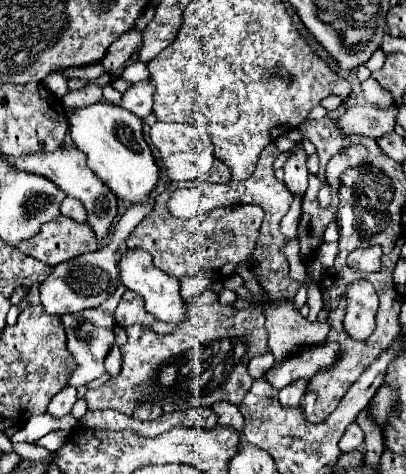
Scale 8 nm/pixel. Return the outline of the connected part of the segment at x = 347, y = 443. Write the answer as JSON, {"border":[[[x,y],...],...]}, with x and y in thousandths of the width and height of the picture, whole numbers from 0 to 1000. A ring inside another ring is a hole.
{"border":[[[874,890],[860,895],[860,903],[850,907],[845,924],[835,928],[835,945],[840,945],[840,954],[850,954],[850,958],[865,954],[865,949],[899,954],[894,907],[889,907]]]}

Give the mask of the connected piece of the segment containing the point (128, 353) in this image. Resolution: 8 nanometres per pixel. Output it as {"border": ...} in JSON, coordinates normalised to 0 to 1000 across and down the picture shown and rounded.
{"border":[[[520,641],[470,646],[466,675],[426,696],[426,705],[387,709],[382,700],[367,700],[367,692],[328,688],[313,692],[313,726],[298,730],[303,747],[303,776],[298,789],[249,810],[239,823],[214,823],[214,857],[219,865],[288,865],[303,873],[328,873],[328,861],[342,852],[342,844],[377,844],[397,852],[401,869],[426,865],[456,865],[456,861],[485,861],[485,857],[520,857],[525,848],[559,844],[574,852],[594,852],[599,835],[613,827],[623,802],[608,785],[608,768],[618,755],[643,751],[663,743],[658,730],[658,692],[653,692],[653,662],[648,650],[603,650],[603,654],[574,654],[569,646],[549,641]]]}

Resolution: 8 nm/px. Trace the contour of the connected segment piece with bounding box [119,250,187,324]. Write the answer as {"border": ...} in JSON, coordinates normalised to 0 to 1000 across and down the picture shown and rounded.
{"border":[[[308,527],[308,540],[293,549],[293,578],[298,578],[298,595],[313,603],[313,612],[328,612],[352,624],[362,654],[387,675],[421,679],[421,684],[446,684],[461,675],[461,641],[451,637],[451,629],[441,620],[441,591],[426,582],[411,582],[392,565],[382,565],[372,553],[372,540],[362,532]]]}

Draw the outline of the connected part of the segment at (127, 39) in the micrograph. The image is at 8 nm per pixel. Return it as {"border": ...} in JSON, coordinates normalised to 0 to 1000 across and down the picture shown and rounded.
{"border":[[[323,63],[308,76],[298,76],[259,114],[259,122],[249,127],[249,139],[259,148],[259,156],[278,152],[278,148],[298,148],[303,135],[328,118],[328,110],[347,97],[347,63]]]}

